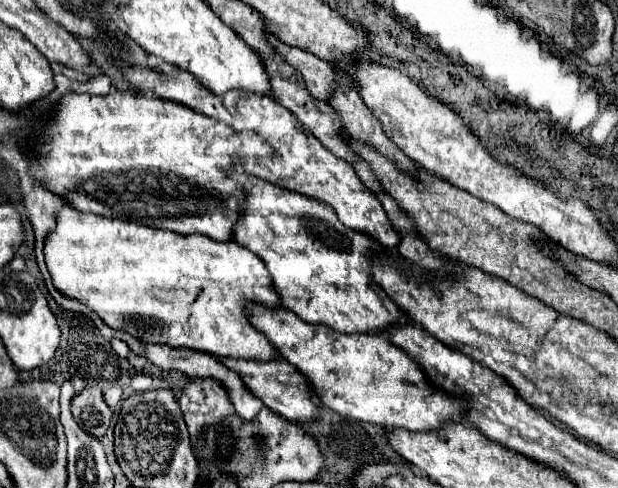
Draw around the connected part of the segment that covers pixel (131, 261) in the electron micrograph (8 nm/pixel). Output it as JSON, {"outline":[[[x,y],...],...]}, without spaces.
{"outline":[[[65,207],[57,213],[55,231],[45,239],[45,263],[55,287],[63,295],[85,303],[89,309],[99,313],[109,327],[127,331],[137,339],[171,347],[191,347],[233,359],[279,359],[271,341],[249,323],[247,305],[263,303],[267,309],[279,309],[283,307],[281,299],[265,263],[239,243],[221,243],[199,233],[179,235]]]}

